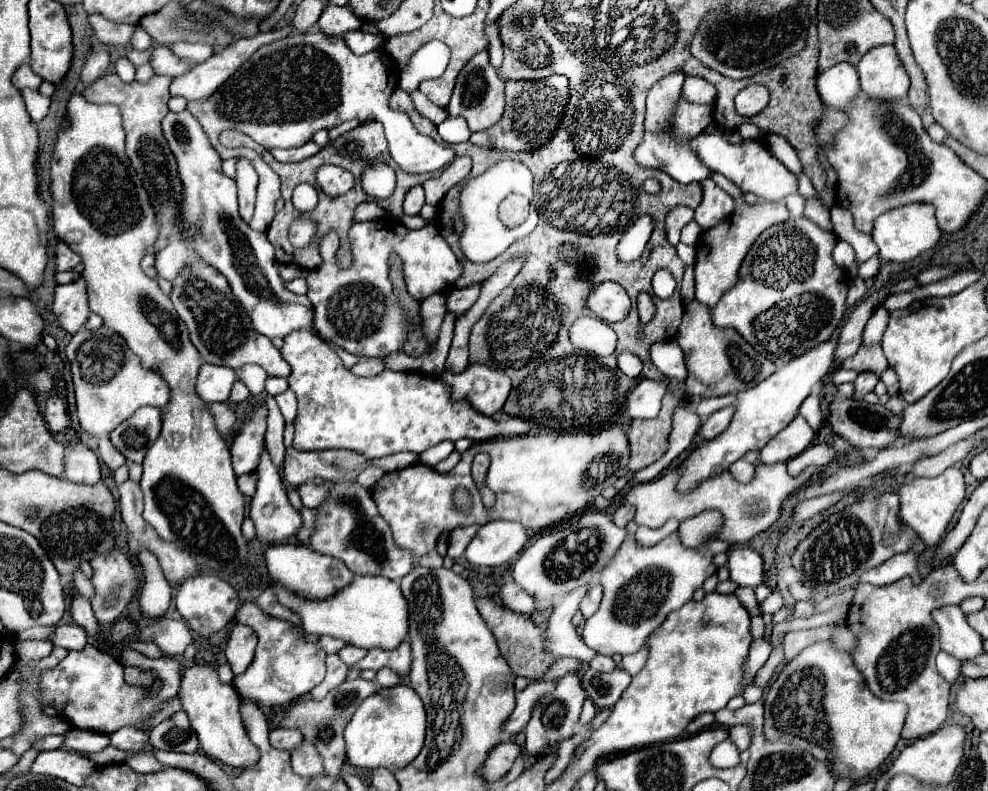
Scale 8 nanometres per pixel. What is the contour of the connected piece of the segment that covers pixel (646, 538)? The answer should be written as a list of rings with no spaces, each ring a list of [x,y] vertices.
[[[670,519],[668,523],[664,523],[664,527],[660,529],[650,529],[650,527],[638,527],[634,539],[640,541],[640,545],[656,545],[660,543],[664,537],[668,537],[670,533],[674,533],[678,529],[678,521]]]

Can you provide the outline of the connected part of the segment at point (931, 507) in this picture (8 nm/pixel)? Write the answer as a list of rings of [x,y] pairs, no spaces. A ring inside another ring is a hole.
[[[950,467],[948,471],[944,471],[944,475],[932,479],[912,479],[904,483],[898,491],[902,521],[910,525],[928,547],[936,547],[946,533],[946,527],[952,521],[958,505],[964,499],[964,487],[964,475],[956,467]]]

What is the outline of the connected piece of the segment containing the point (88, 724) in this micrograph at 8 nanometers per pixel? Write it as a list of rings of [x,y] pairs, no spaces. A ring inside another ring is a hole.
[[[86,644],[86,647],[80,651],[69,651],[68,655],[58,664],[54,669],[48,669],[48,671],[42,671],[40,679],[38,679],[38,699],[42,699],[42,707],[54,707],[56,711],[60,711],[60,715],[70,723],[70,725],[80,725],[76,729],[90,729],[90,731],[96,731],[96,733],[114,733],[122,727],[136,727],[138,723],[146,721],[150,715],[154,715],[154,707],[156,703],[168,699],[168,697],[176,697],[178,693],[178,685],[180,685],[180,663],[178,659],[164,657],[162,659],[162,669],[153,669],[157,671],[160,680],[162,681],[162,689],[160,689],[160,695],[158,697],[150,697],[146,695],[146,689],[142,687],[128,687],[128,683],[122,681],[122,665],[108,653],[100,651],[98,647],[94,647],[90,644]]]

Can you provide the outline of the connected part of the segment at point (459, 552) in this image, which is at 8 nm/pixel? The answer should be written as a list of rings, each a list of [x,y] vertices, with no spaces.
[[[468,525],[468,527],[458,527],[448,535],[448,557],[458,559],[464,555],[470,539],[476,535],[478,525]]]

